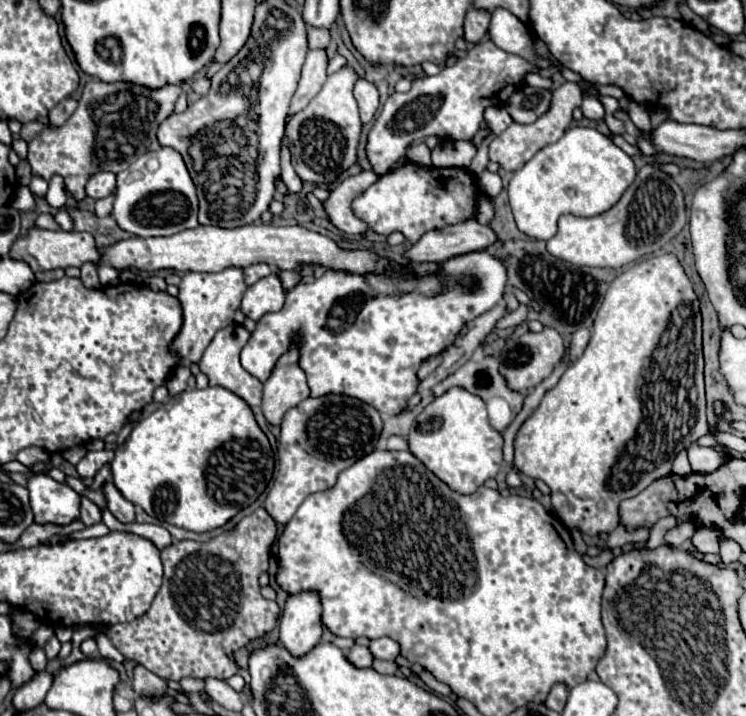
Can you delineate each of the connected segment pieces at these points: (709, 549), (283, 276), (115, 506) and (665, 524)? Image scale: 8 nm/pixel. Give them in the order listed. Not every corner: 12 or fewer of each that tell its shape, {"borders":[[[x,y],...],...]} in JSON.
{"borders":[[[698,525],[692,545],[702,553],[718,553],[718,527]],[[304,265],[278,271],[286,293],[302,281]],[[104,483],[110,513],[120,523],[134,523],[134,505],[112,485]],[[674,515],[662,517],[650,531],[648,547],[662,545],[664,533],[676,525]]]}

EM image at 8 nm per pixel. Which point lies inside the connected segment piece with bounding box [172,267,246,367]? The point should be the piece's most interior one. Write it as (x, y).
(209, 300)

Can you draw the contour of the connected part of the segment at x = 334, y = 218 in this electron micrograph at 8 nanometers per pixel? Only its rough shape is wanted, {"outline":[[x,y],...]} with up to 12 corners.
{"outline":[[362,171],[330,191],[324,209],[344,233],[362,235],[368,225],[352,201],[380,179]]}

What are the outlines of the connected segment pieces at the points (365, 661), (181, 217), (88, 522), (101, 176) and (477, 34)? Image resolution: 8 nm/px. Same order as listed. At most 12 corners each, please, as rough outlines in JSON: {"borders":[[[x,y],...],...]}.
{"borders":[[[354,645],[348,659],[356,667],[370,667],[370,647]],[[180,153],[120,171],[112,217],[138,237],[198,227]],[[82,497],[82,523],[86,527],[102,521],[100,509]],[[98,171],[86,183],[86,195],[100,199],[116,189],[112,171]],[[470,7],[464,39],[478,43],[490,27],[490,13]]]}

